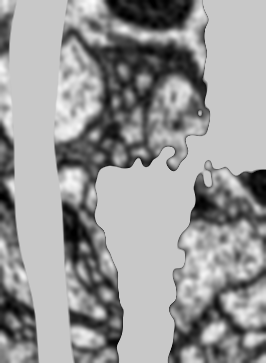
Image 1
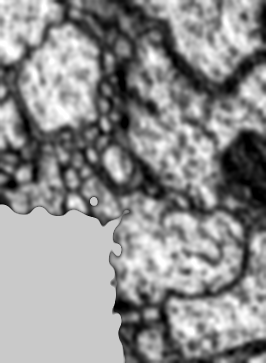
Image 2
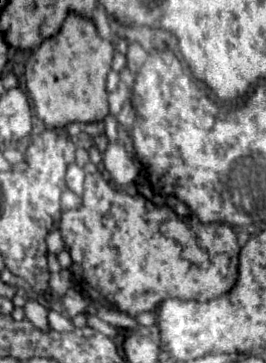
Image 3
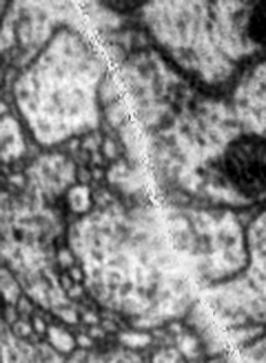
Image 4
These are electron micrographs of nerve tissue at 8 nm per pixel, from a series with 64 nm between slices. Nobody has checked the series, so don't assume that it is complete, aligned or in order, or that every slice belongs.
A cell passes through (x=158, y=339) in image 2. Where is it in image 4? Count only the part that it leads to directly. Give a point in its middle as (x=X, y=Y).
(x=168, y=362)

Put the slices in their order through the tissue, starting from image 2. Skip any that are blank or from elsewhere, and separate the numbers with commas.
2, 3, 4, 1

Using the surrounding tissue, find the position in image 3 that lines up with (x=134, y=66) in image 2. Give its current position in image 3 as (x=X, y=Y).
(x=147, y=67)

